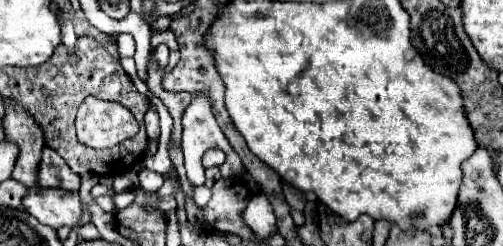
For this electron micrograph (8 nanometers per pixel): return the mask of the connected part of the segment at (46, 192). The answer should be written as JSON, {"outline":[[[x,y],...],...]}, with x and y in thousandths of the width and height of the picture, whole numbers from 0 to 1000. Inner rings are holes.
{"outline":[[[60,760],[44,809],[52,866],[68,874],[80,907],[119,931],[123,915],[151,923],[163,825],[155,776],[119,776],[99,760]]]}

